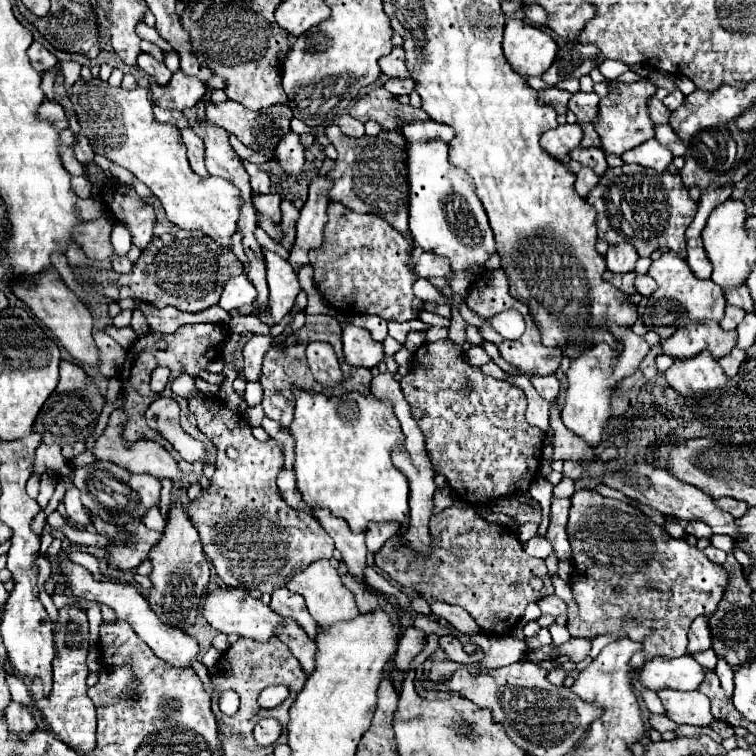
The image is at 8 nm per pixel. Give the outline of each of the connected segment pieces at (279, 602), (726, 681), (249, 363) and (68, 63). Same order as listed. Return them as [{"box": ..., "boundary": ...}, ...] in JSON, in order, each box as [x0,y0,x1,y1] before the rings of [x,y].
[{"box":[269,588,317,640],"boundary":[[[277,588],[271,594],[271,604],[269,604],[277,614],[283,614],[283,618],[295,618],[297,624],[307,632],[307,636],[311,640],[317,640],[317,624],[313,622],[313,618],[307,612],[305,600],[299,594],[293,594],[291,590]]]},{"box":[715,658,733,698],"boundary":[[[719,658],[715,672],[717,672],[719,680],[721,680],[721,688],[723,688],[723,690],[725,690],[725,694],[731,698],[731,694],[733,694],[733,670],[727,666],[727,662],[725,662],[725,660],[721,660],[721,658]]]},{"box":[243,334,271,382],"boundary":[[[255,334],[245,346],[243,346],[243,368],[245,368],[245,378],[249,382],[255,382],[259,380],[259,374],[261,374],[261,360],[263,360],[263,354],[269,350],[271,346],[271,338],[269,336],[259,336]]]},{"box":[61,60,81,88],"boundary":[[[63,60],[61,62],[61,72],[63,72],[63,76],[65,76],[65,86],[69,88],[73,82],[77,82],[79,80],[79,72],[81,72],[81,64],[79,62],[75,62],[75,60]]]}]

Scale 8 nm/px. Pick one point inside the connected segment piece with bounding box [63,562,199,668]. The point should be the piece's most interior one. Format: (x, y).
(170, 644)

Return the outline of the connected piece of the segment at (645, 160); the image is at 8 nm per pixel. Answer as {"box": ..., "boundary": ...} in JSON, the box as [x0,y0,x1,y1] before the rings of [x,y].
{"box":[621,138,673,172],"boundary":[[[655,138],[643,142],[643,146],[637,146],[635,150],[627,150],[627,154],[621,156],[627,164],[639,164],[645,168],[653,168],[657,172],[665,172],[667,166],[673,160],[673,154],[663,148]]]}

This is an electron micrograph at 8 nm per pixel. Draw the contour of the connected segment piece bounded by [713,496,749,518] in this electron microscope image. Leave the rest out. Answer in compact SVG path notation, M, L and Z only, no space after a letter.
M717 498L717 500L713 500L721 510L727 510L729 514L733 514L735 518L741 518L747 510L749 510L749 506L745 504L745 502L741 502L741 500L735 500L735 498Z

